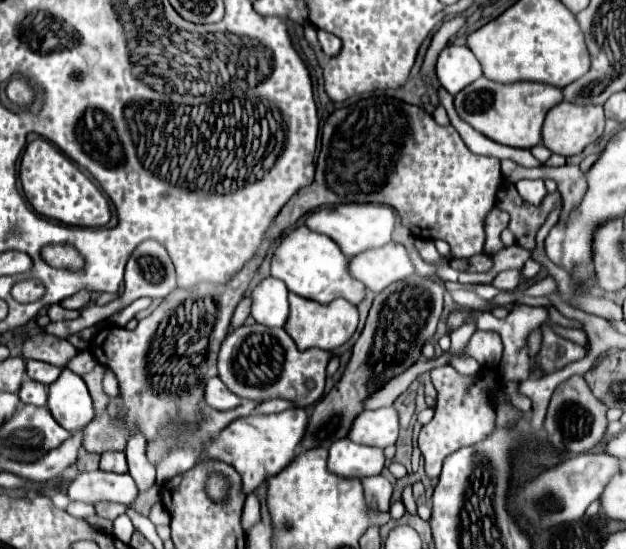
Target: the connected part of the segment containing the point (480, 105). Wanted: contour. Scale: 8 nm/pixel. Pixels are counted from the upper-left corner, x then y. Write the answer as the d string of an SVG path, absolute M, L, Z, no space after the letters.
M480 77L454 97L454 107L466 123L470 123L476 131L486 135L488 139L494 139L496 143L502 145L532 149L542 141L542 123L546 113L560 101L562 91L554 85L536 81L516 81L502 85L486 77Z

